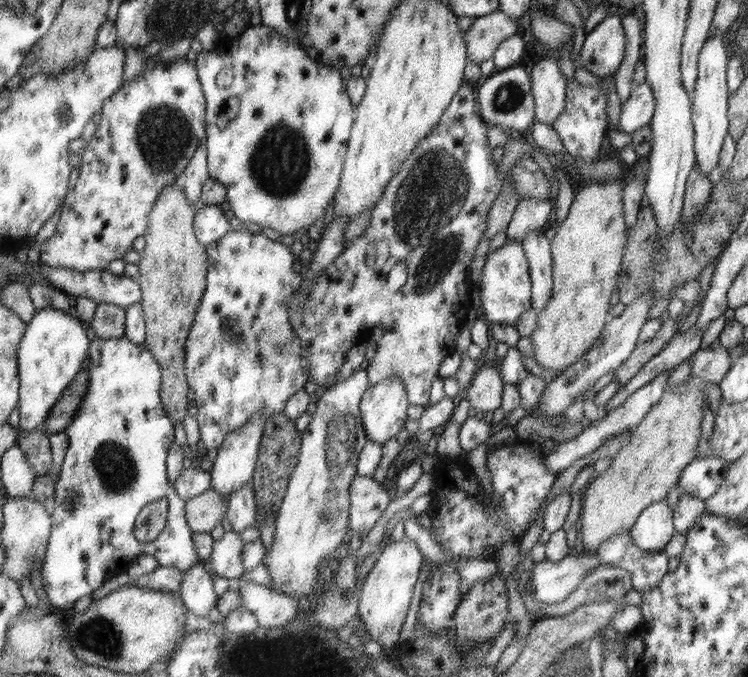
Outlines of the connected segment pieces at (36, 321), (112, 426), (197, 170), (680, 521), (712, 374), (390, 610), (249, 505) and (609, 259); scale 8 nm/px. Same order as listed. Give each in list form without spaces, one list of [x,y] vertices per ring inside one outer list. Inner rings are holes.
[[[53,308],[37,310],[27,326],[28,336],[23,337],[24,344],[19,344],[19,436],[28,435],[28,431],[36,429],[44,430],[48,414],[51,414],[52,408],[59,402],[60,395],[71,386],[75,376],[80,372],[90,342],[80,319],[72,318],[72,314],[64,314],[64,311]]]
[[[94,337],[88,358],[90,384],[75,418],[64,431],[68,438],[68,450],[56,481],[55,498],[50,504],[54,528],[47,546],[47,558],[42,564],[41,582],[54,613],[58,609],[73,608],[79,598],[92,595],[110,576],[126,573],[132,560],[140,555],[150,554],[160,567],[174,567],[181,571],[200,561],[192,542],[195,533],[188,526],[185,516],[186,501],[178,496],[170,474],[166,474],[166,454],[174,438],[174,426],[160,400],[160,365],[145,343],[134,344],[125,337]],[[72,492],[76,492],[74,506],[68,509],[64,502]],[[160,498],[168,499],[165,528],[155,540],[139,542],[134,536],[136,516],[146,504]]]
[[[203,143],[199,150],[196,150],[194,158],[188,163],[187,170],[184,170],[179,179],[180,186],[187,194],[187,200],[193,206],[199,204],[202,189],[208,179],[207,150]]]
[[[678,484],[672,488],[665,501],[672,508],[676,533],[685,534],[690,531],[706,512],[707,504],[704,504],[699,498],[685,493],[684,489],[678,487]]]
[[[722,345],[715,350],[698,349],[691,358],[691,380],[702,379],[712,384],[718,384],[727,378],[728,371],[731,370],[732,366],[730,352]]]
[[[406,537],[400,541],[392,541],[384,547],[360,590],[357,615],[365,624],[368,639],[376,640],[387,649],[399,642],[400,630],[402,630],[413,596],[414,584],[418,580],[424,559],[418,544]]]
[[[246,483],[244,487],[229,494],[230,510],[228,510],[228,520],[230,520],[234,532],[241,532],[251,526],[257,525],[259,520],[259,506],[255,500],[255,489],[251,483]]]
[[[604,180],[582,185],[576,190],[574,199],[568,217],[551,241],[555,261],[551,302],[537,313],[538,324],[529,337],[536,362],[546,370],[560,373],[586,355],[603,335],[610,298],[621,276],[622,252],[626,252],[624,244],[627,244],[620,182]]]

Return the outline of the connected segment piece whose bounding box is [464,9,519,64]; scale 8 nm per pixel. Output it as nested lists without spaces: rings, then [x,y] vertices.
[[[502,9],[492,12],[492,16],[476,19],[464,33],[466,55],[471,56],[478,64],[493,58],[503,40],[519,34],[518,26]]]

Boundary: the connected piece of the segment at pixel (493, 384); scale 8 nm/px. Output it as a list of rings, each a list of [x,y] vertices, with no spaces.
[[[482,364],[466,390],[466,400],[480,415],[496,410],[500,406],[500,398],[503,398],[504,387],[500,372],[496,368],[488,368],[486,364]]]

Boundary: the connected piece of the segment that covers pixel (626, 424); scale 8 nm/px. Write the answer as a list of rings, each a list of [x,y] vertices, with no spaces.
[[[664,370],[660,373],[652,382],[645,384],[642,388],[633,392],[627,398],[627,402],[624,402],[623,406],[617,409],[612,409],[607,415],[602,415],[601,418],[594,422],[592,425],[584,430],[581,430],[580,435],[576,436],[574,439],[568,440],[568,442],[557,443],[556,449],[553,449],[550,454],[545,455],[547,459],[547,468],[551,470],[552,473],[559,475],[567,467],[570,467],[572,462],[580,460],[580,458],[586,458],[588,454],[594,452],[594,450],[603,446],[604,442],[608,438],[612,438],[618,434],[618,432],[626,432],[626,430],[633,430],[642,422],[642,419],[648,411],[657,404],[657,402],[662,398],[662,395],[668,390],[668,377],[670,377],[670,370]]]

